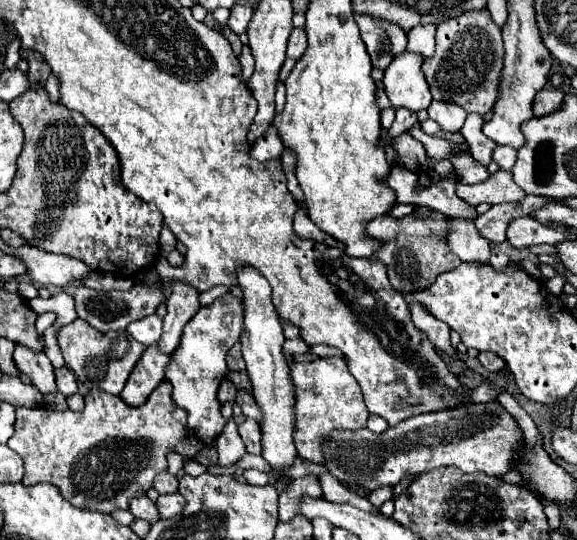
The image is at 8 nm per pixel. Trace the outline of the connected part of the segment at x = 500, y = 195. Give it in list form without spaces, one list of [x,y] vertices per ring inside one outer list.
[[[499,170],[499,172],[491,174],[485,182],[473,184],[473,186],[461,184],[457,180],[455,190],[457,190],[459,198],[463,198],[467,204],[473,204],[473,206],[477,206],[481,202],[487,202],[487,204],[517,202],[525,196],[525,192],[513,182],[513,174],[505,172],[505,170]]]

